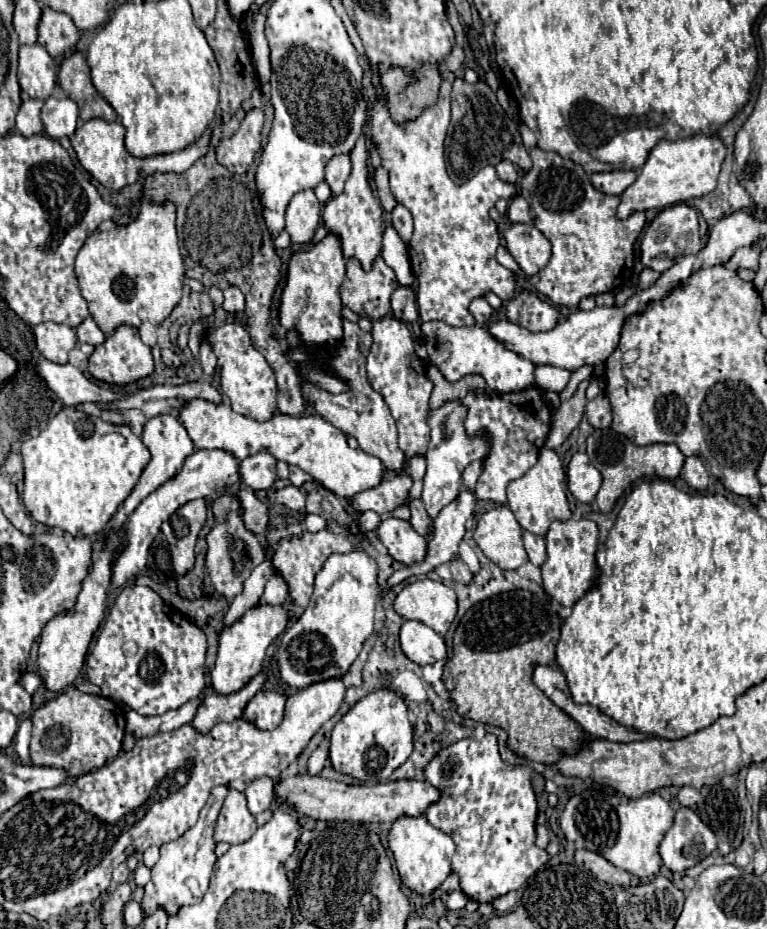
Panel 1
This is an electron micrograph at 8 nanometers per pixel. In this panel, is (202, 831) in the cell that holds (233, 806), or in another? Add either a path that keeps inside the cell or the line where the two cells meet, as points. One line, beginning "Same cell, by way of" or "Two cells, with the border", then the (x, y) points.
Two cells, with the border (217, 844), (213, 838), (215, 824), (218, 815), (220, 814), (222, 805), (224, 804), (225, 798), (228, 796), (229, 788)

